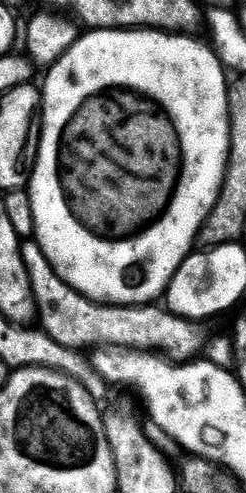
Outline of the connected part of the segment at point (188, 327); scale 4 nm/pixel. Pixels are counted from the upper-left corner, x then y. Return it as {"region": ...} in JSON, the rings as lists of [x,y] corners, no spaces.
{"region":[[[23,243],[23,260],[31,278],[31,294],[42,330],[61,345],[72,349],[130,349],[162,353],[171,361],[191,361],[201,347],[198,322],[185,319],[159,305],[108,305],[87,299],[57,274],[38,243]]]}

